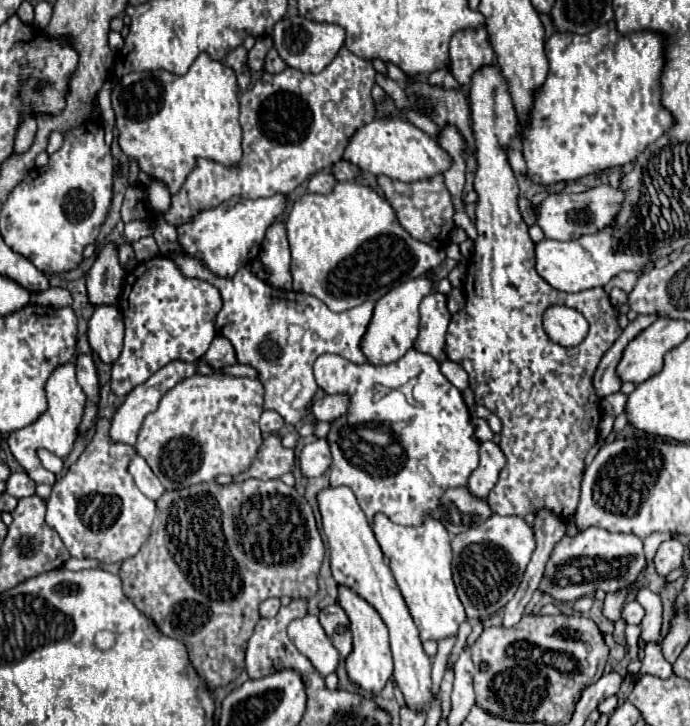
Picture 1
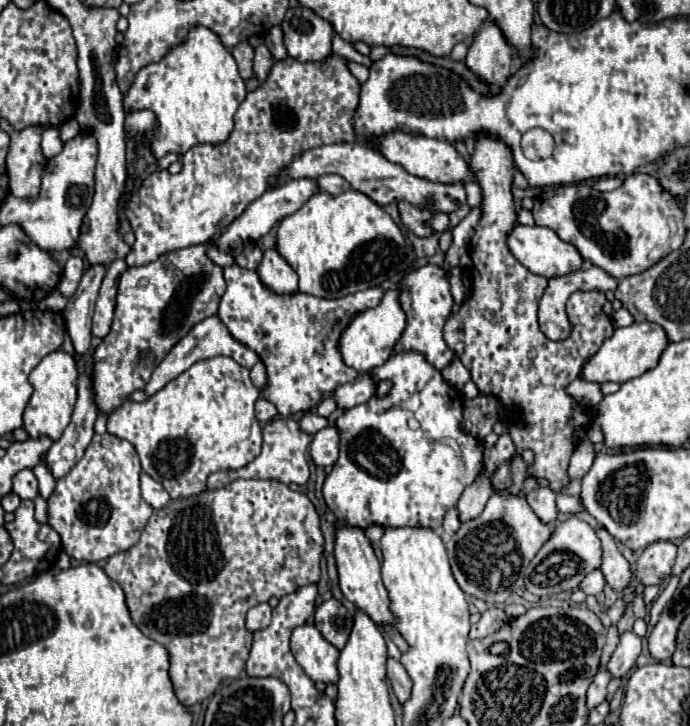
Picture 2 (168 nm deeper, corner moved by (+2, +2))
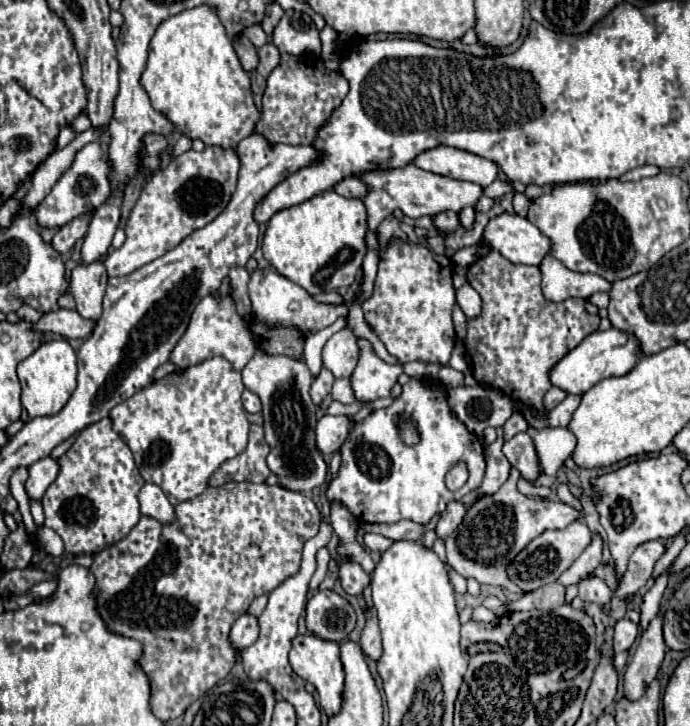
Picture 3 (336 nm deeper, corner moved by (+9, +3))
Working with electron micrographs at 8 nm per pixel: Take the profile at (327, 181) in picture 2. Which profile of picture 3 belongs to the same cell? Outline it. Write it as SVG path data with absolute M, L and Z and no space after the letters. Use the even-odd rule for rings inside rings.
M354 176L340 180L340 182L334 186L334 190L336 190L338 194L346 196L346 198L362 198L362 196L366 194L366 186L364 186L358 178L354 178Z

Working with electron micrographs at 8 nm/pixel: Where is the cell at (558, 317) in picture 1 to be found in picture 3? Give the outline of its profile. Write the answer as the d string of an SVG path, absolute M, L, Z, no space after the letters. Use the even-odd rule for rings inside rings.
M546 256L540 264L542 270L542 294L552 302L564 302L566 298L590 298L596 292L608 292L610 282L596 274L572 272L554 256Z

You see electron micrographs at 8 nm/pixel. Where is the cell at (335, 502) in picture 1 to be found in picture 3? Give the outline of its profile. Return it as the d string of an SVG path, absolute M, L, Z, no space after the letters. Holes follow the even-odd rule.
M344 560L340 564L338 576L340 576L340 584L342 584L344 592L352 594L352 596L360 596L364 592L364 588L370 586L370 574L364 572L362 566L354 560Z

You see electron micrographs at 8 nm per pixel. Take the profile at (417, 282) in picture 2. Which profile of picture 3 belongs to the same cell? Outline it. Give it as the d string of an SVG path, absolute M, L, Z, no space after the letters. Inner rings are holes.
M392 240L378 264L374 294L362 304L372 332L400 364L418 360L446 366L454 350L452 306L456 302L456 290L452 286L452 264L450 268L442 266L436 262L436 254L432 254L424 246Z

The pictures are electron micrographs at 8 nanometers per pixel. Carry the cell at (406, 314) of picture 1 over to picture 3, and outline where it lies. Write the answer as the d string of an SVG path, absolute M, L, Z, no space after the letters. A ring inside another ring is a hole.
M342 328L322 348L322 364L336 376L336 378L350 378L360 358L358 338L354 336L352 328Z

